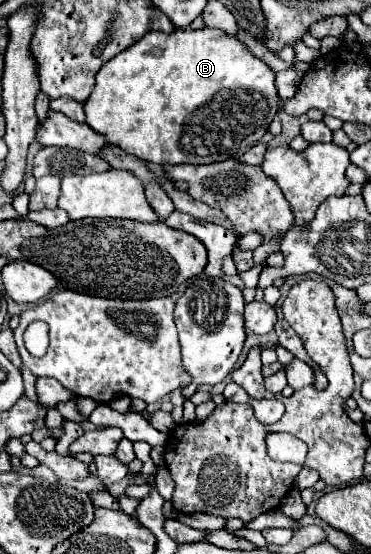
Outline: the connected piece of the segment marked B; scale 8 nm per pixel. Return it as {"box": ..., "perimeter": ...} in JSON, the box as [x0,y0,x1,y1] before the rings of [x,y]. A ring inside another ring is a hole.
{"box":[85,27,281,163],"perimeter":[[[203,27],[203,29],[175,29],[171,33],[161,33],[161,31],[151,31],[147,35],[141,37],[141,41],[137,41],[135,45],[127,47],[125,51],[121,51],[119,55],[115,55],[111,61],[107,61],[107,65],[103,65],[97,73],[97,83],[95,89],[91,93],[91,97],[85,103],[85,115],[87,115],[87,125],[91,129],[95,129],[97,133],[105,135],[111,143],[119,145],[125,153],[135,155],[139,159],[145,161],[153,161],[153,163],[217,163],[223,159],[231,159],[237,153],[243,153],[245,149],[249,149],[249,145],[253,147],[267,131],[269,123],[273,121],[273,117],[277,115],[277,111],[281,109],[281,99],[277,95],[277,87],[275,87],[275,73],[261,61],[257,59],[253,53],[249,53],[249,49],[237,41],[233,35],[221,33],[221,29],[211,29],[211,27]]]}

